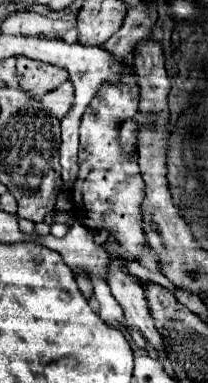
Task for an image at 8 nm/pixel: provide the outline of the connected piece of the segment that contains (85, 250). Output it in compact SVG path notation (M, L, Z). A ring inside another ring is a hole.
M73 223L71 229L67 231L67 235L65 235L63 239L57 239L57 237L53 237L53 235L47 235L47 237L41 239L41 243L47 245L49 249L53 249L53 251L59 251L59 253L65 257L65 263L67 263L75 273L81 273L81 275L87 275L87 277L89 277L89 281L93 283L95 297L97 297L97 301L99 301L99 305L101 305L99 315L101 315L101 319L103 319L105 323L109 323L109 321L123 323L123 321L121 321L121 307L119 307L119 303L115 303L115 297L111 295L109 283L107 283L109 255L107 255L107 251L105 251L105 247L95 241L95 235L93 235L87 227L83 227L81 223Z

